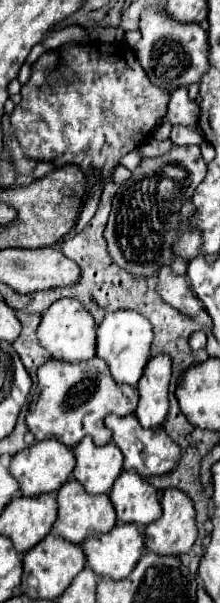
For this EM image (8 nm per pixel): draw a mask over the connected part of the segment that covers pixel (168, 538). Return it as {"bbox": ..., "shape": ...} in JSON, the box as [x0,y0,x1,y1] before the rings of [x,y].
{"bbox":[144,488,198,556],"shape":[[[166,488],[160,504],[162,516],[144,530],[144,548],[160,556],[188,554],[198,534],[192,500],[178,488]]]}

